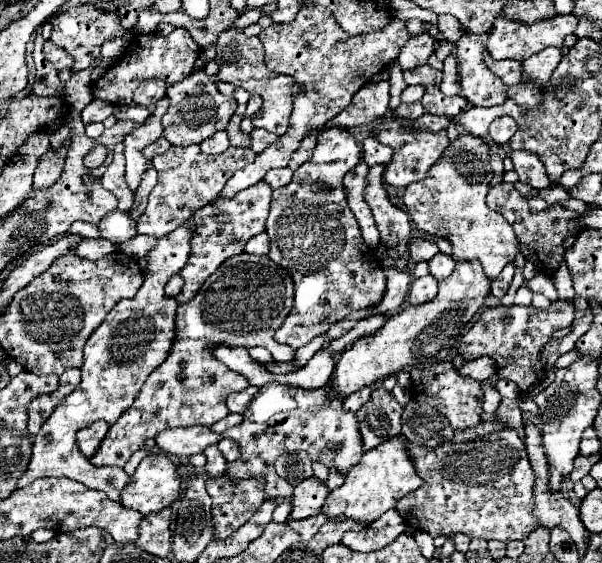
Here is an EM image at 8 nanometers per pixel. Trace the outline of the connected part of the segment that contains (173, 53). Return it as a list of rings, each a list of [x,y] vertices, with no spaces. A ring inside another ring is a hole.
[[[176,28],[168,36],[160,36],[160,34],[136,34],[134,40],[132,40],[132,44],[128,46],[126,54],[118,60],[118,64],[110,66],[108,72],[98,82],[92,84],[92,94],[94,94],[94,98],[106,100],[110,104],[130,106],[134,90],[144,80],[156,78],[156,80],[164,80],[166,84],[176,84],[176,82],[180,82],[182,78],[186,78],[192,72],[194,62],[198,60],[198,54],[200,54],[198,44],[182,28]]]

